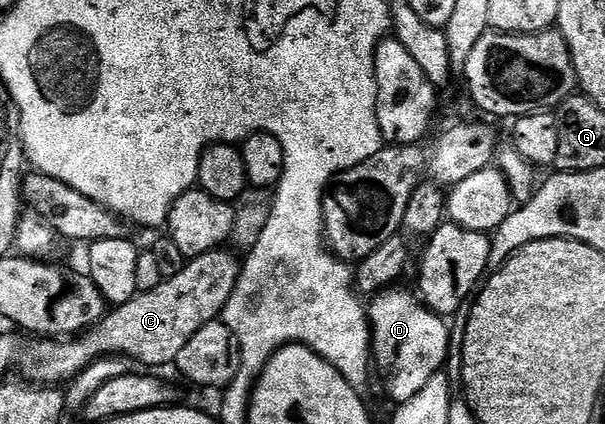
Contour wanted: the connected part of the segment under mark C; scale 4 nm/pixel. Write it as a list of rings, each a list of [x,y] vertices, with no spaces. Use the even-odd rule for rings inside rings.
[[[218,248],[186,261],[179,276],[164,279],[155,288],[140,291],[127,304],[112,307],[97,326],[72,340],[29,340],[33,342],[21,350],[20,377],[45,388],[57,388],[72,382],[92,362],[110,356],[138,358],[145,368],[176,363],[187,340],[208,322],[218,321],[235,292],[239,262],[227,251]]]

